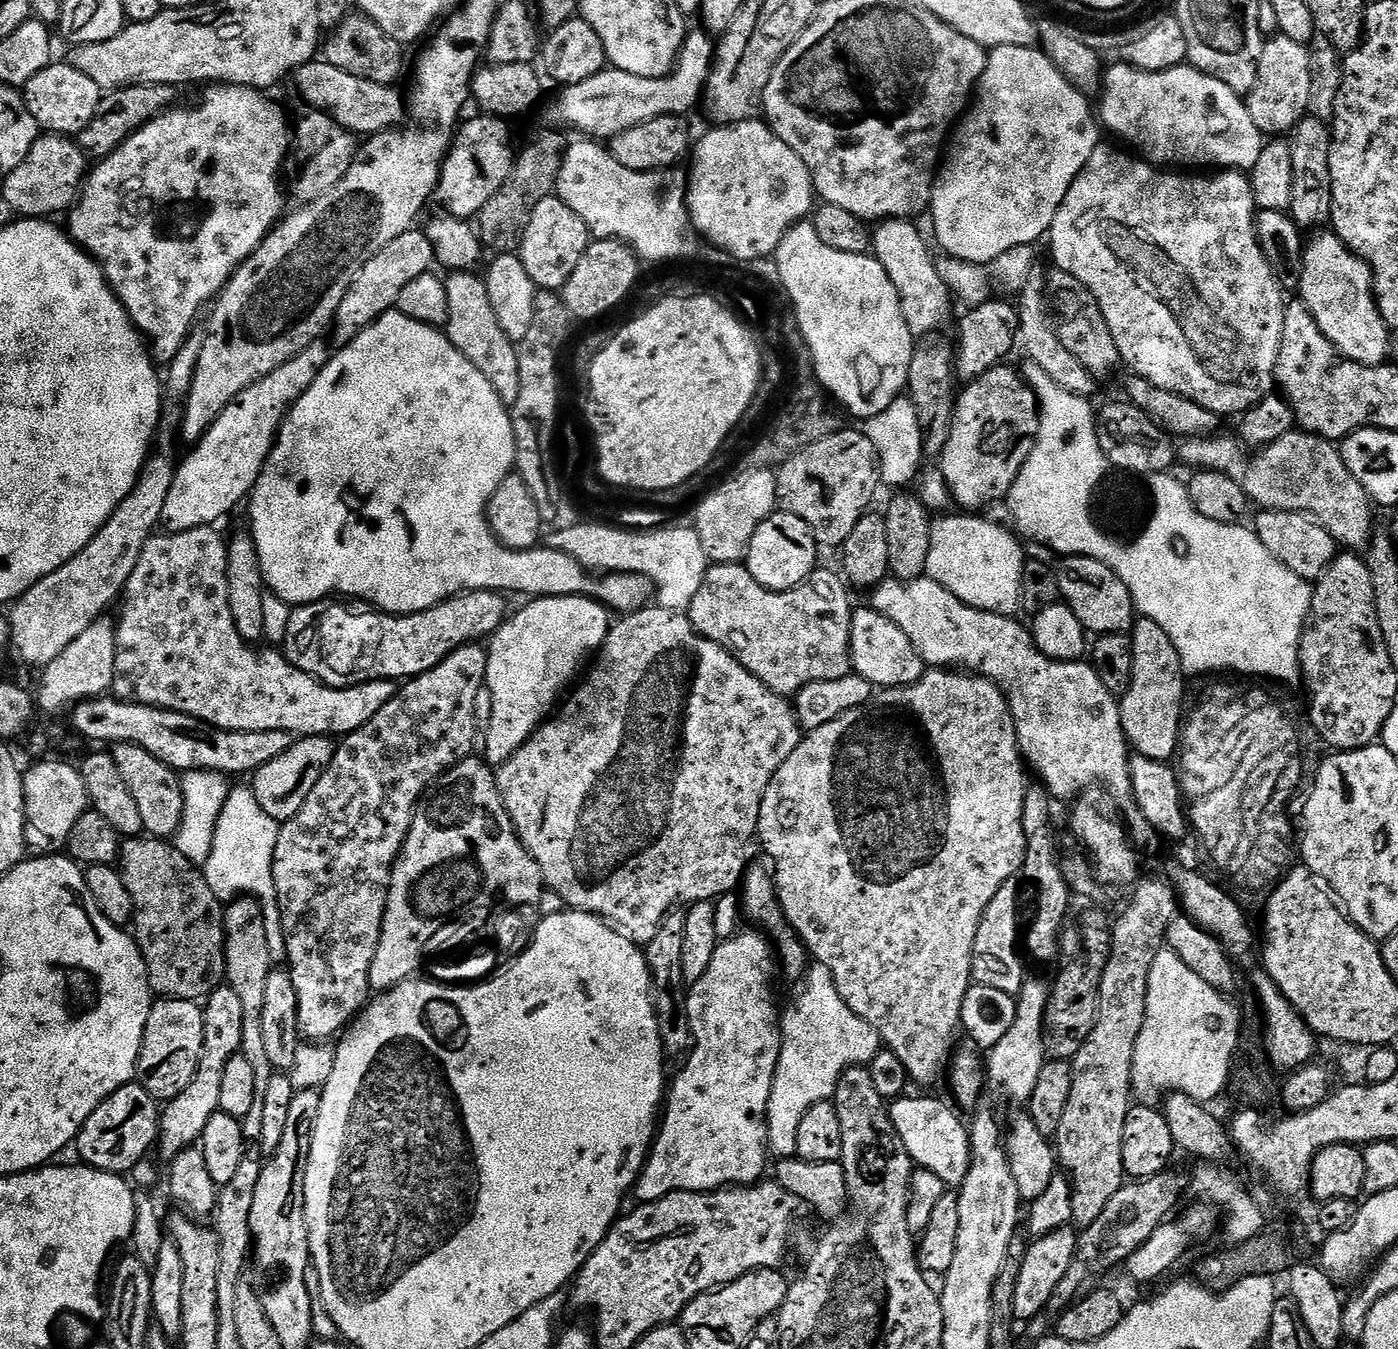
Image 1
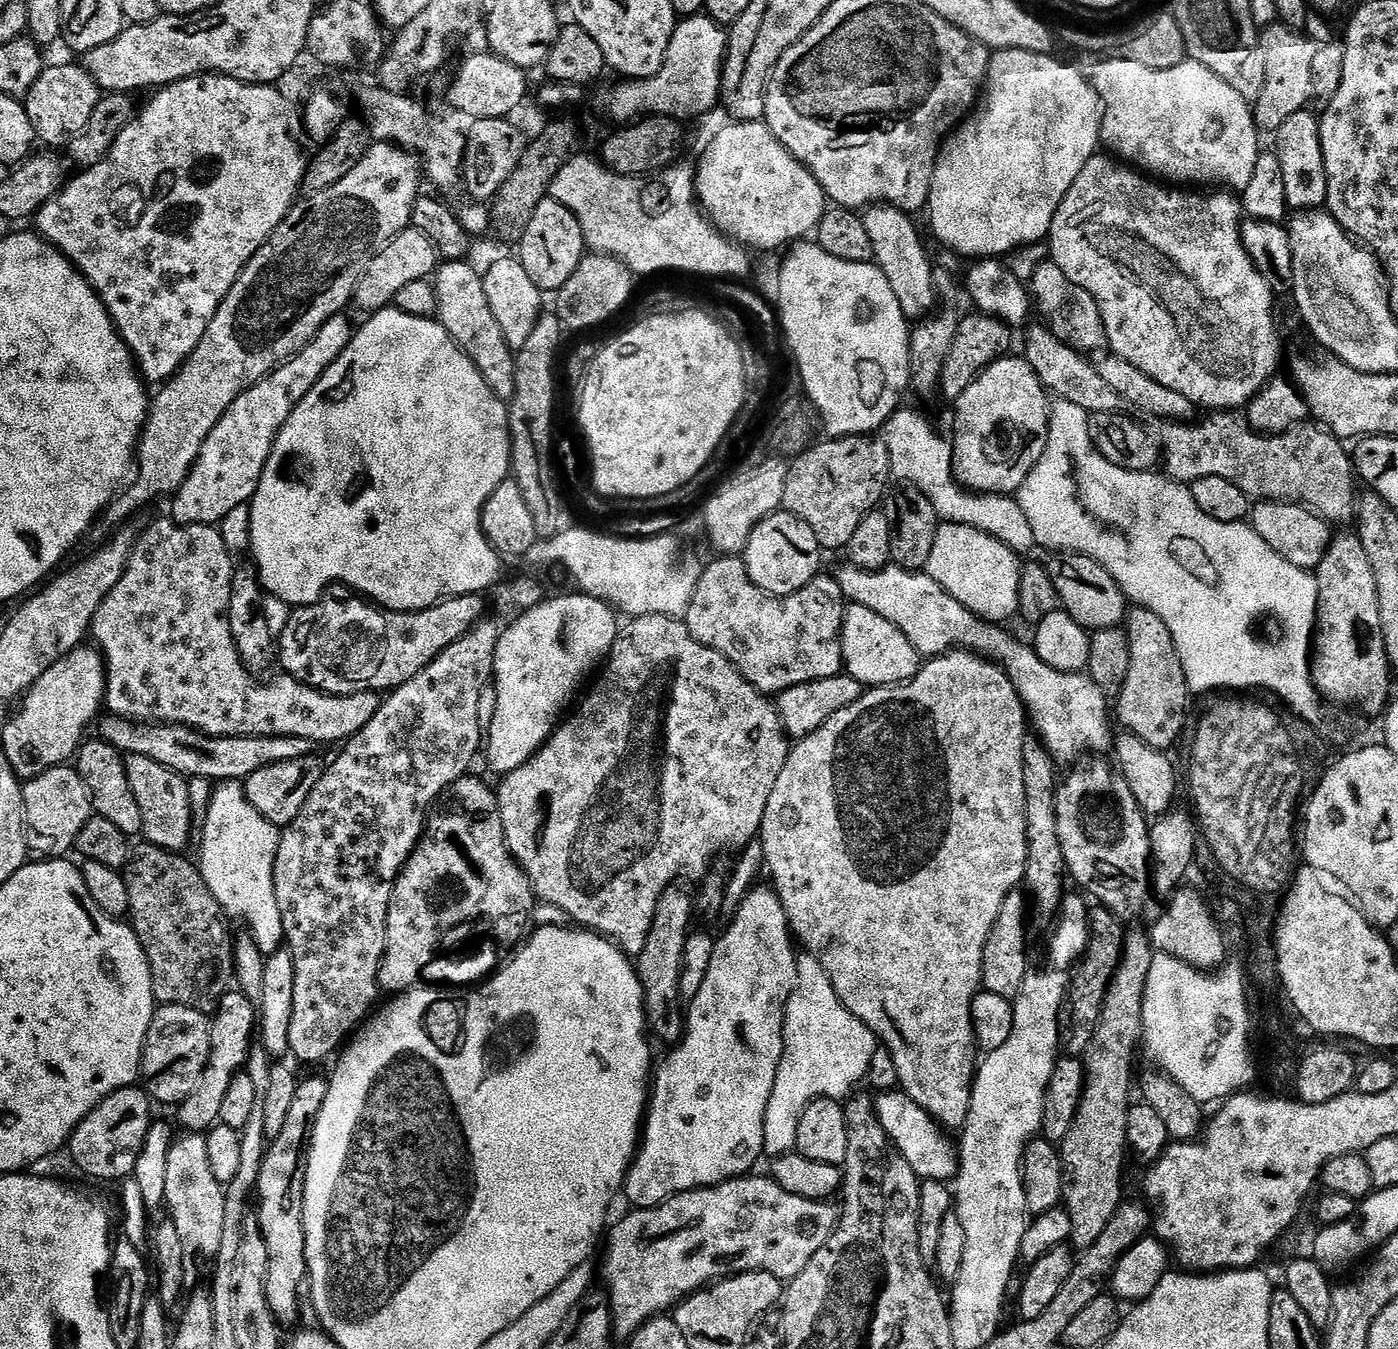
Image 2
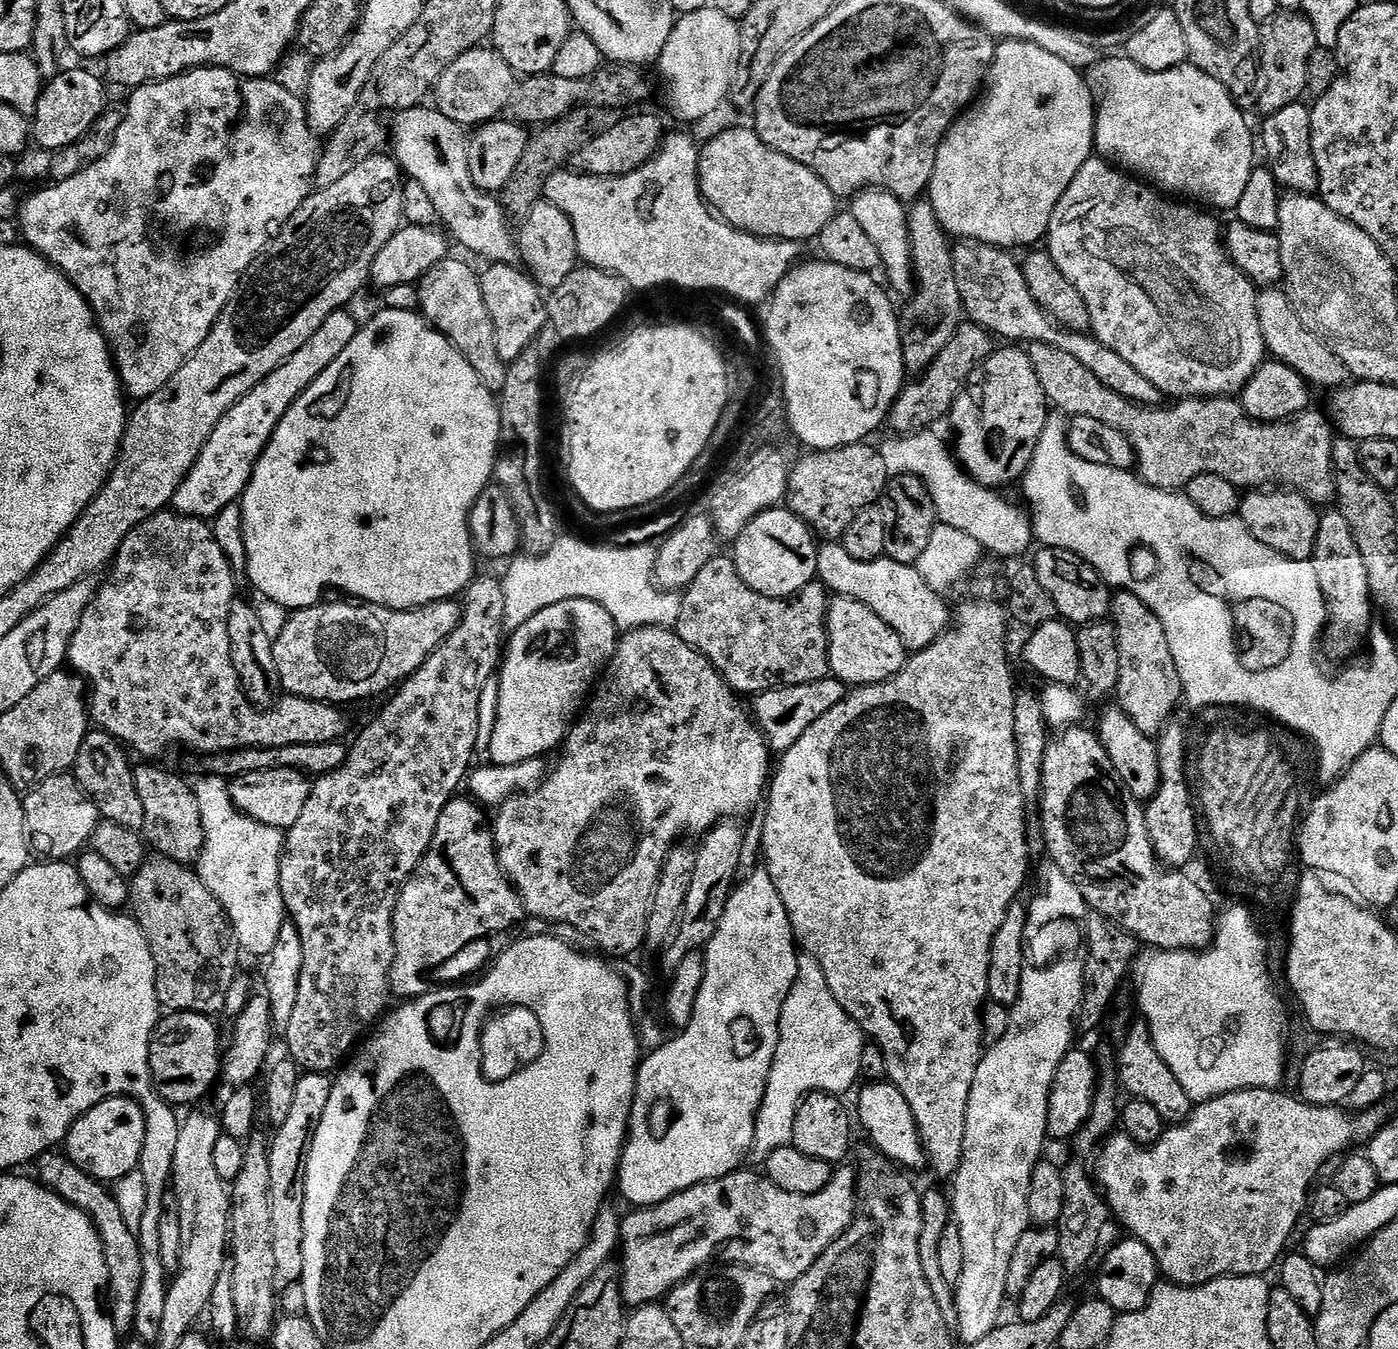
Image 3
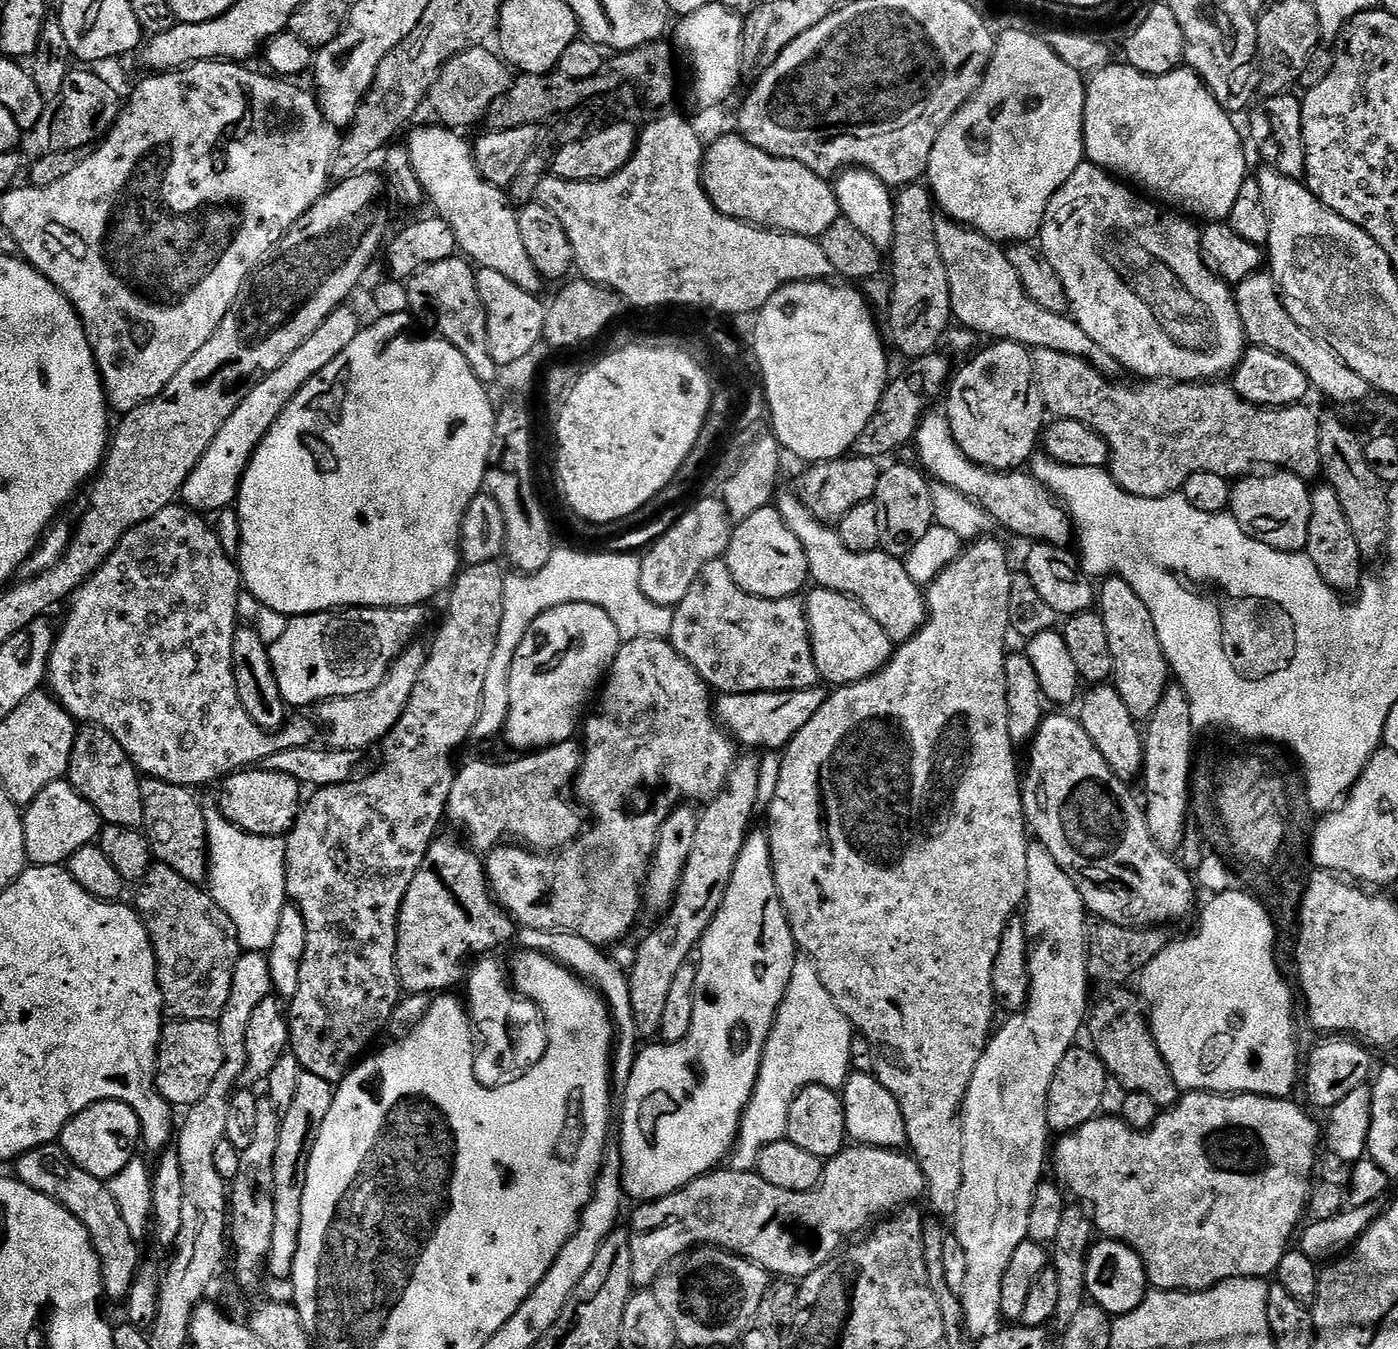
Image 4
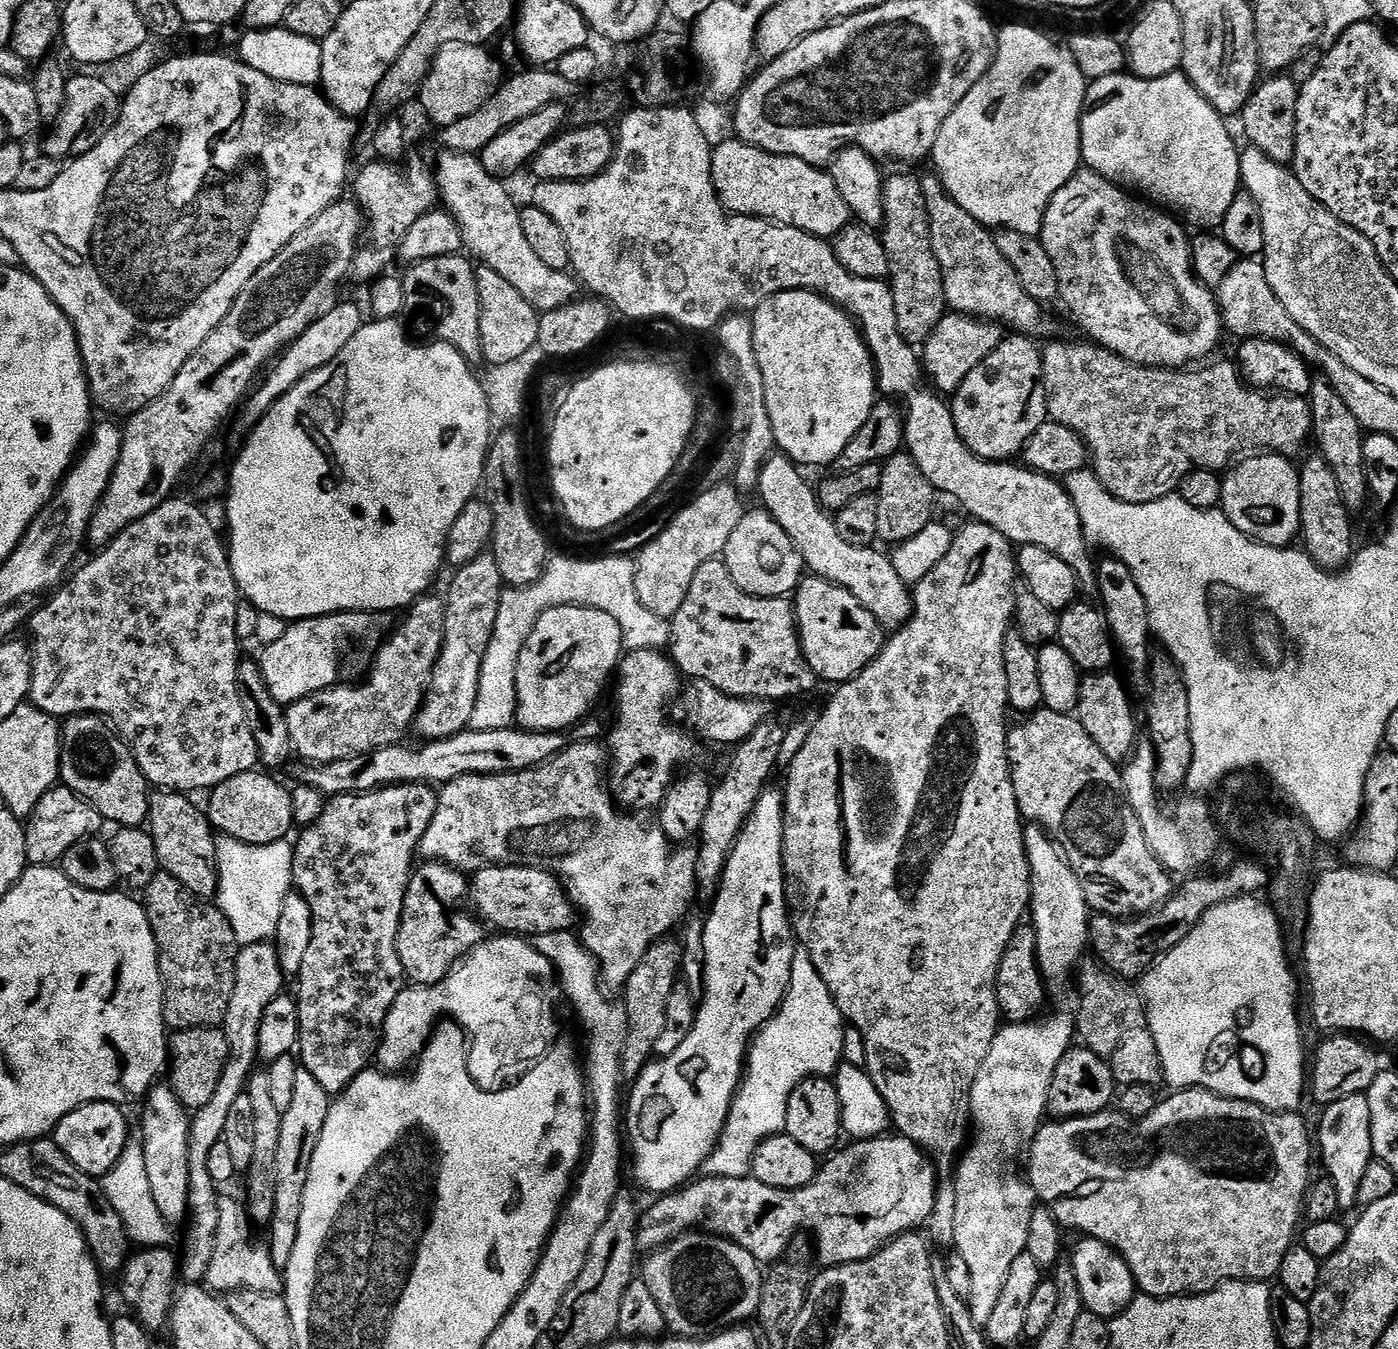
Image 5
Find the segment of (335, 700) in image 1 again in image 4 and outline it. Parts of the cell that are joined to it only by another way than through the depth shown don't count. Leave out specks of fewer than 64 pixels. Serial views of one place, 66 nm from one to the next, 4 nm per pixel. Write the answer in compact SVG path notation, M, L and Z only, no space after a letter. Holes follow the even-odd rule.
M174 502L158 510L154 518L131 528L118 542L110 558L104 560L103 566L89 580L84 581L84 585L78 588L67 601L68 617L65 618L64 625L59 625L58 635L48 659L46 677L51 695L55 696L56 701L72 715L72 719L88 726L105 728L120 743L122 750L126 750L128 757L135 762L137 772L154 780L170 782L174 786L193 790L199 789L199 784L214 783L215 785L223 781L225 776L259 765L268 756L278 754L282 750L306 748L317 743L317 725L315 723L312 725L308 720L289 719L283 728L270 733L265 732L262 726L258 726L258 722L254 722L250 714L246 714L246 706L242 706L238 698L238 686L234 682L232 665L234 634L238 627L238 613L242 607L240 570L237 561L233 557L232 560L228 557L219 534L204 520L207 519L201 513L193 512L183 503Z

